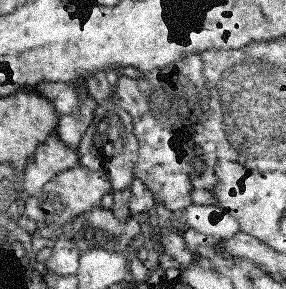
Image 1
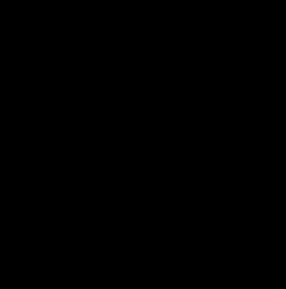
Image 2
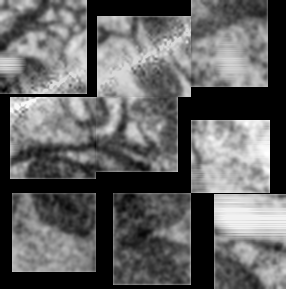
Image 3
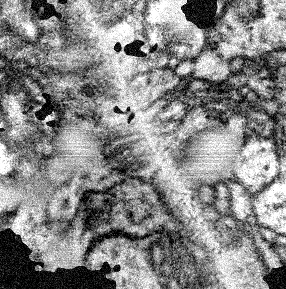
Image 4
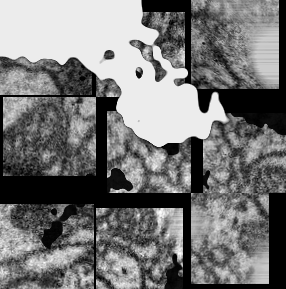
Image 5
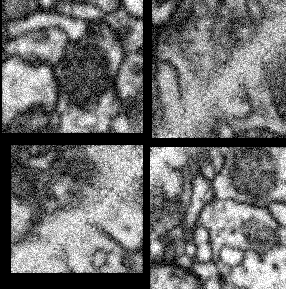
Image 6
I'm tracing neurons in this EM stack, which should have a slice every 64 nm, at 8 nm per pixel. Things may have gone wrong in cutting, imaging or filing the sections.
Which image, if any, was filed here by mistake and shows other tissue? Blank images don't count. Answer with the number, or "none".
3

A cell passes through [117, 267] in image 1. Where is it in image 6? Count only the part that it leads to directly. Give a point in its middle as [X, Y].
[132, 225]

